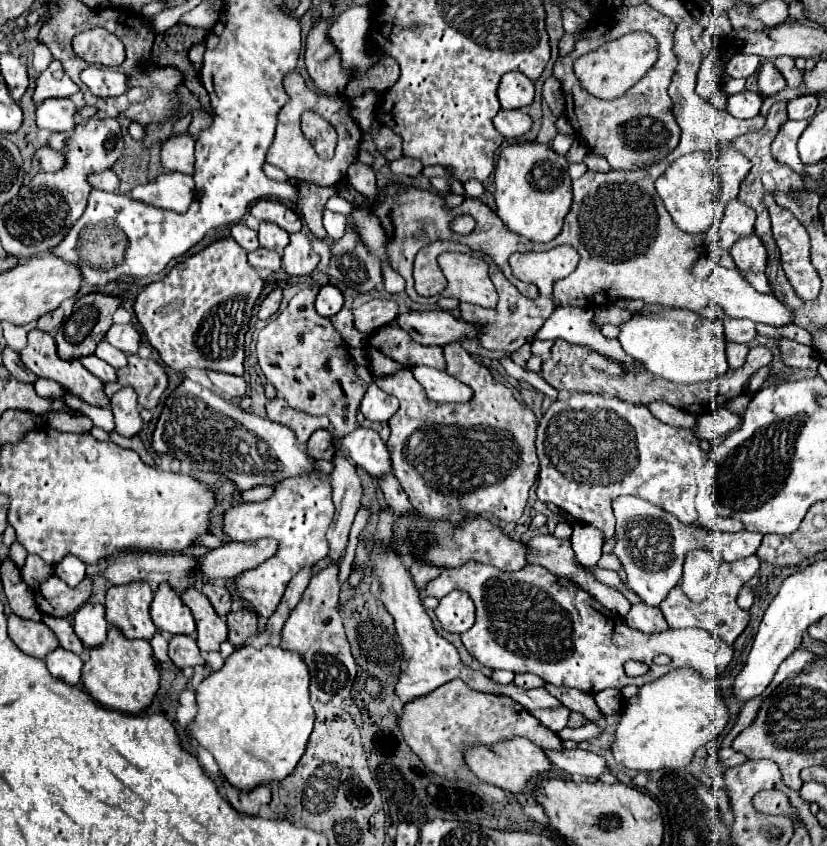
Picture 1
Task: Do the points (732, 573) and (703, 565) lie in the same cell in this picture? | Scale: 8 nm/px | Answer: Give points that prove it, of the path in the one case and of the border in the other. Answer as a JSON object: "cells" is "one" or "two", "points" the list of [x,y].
{"cells":"two","points":[[707,595],[708,590],[713,586],[713,583],[716,581],[716,578],[718,578],[718,568],[720,568],[720,566],[724,562]]}

